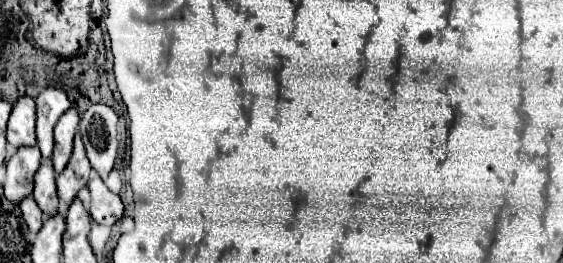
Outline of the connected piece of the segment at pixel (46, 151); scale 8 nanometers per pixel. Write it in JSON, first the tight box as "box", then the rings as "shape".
{"box":[37,88,73,158],"shape":[[[45,88],[37,98],[37,146],[41,148],[43,158],[53,154],[53,128],[61,114],[65,114],[73,104],[67,94],[59,88]]]}

